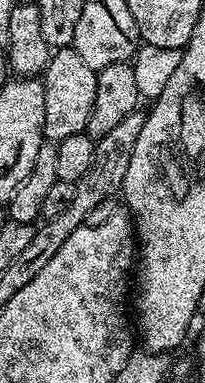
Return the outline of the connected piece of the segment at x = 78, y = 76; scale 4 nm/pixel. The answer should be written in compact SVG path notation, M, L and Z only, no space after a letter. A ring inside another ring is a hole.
M73 46L59 48L53 53L40 79L44 86L44 122L42 135L47 141L57 142L71 134L85 132L92 106L96 102L96 78L98 73L84 63Z

